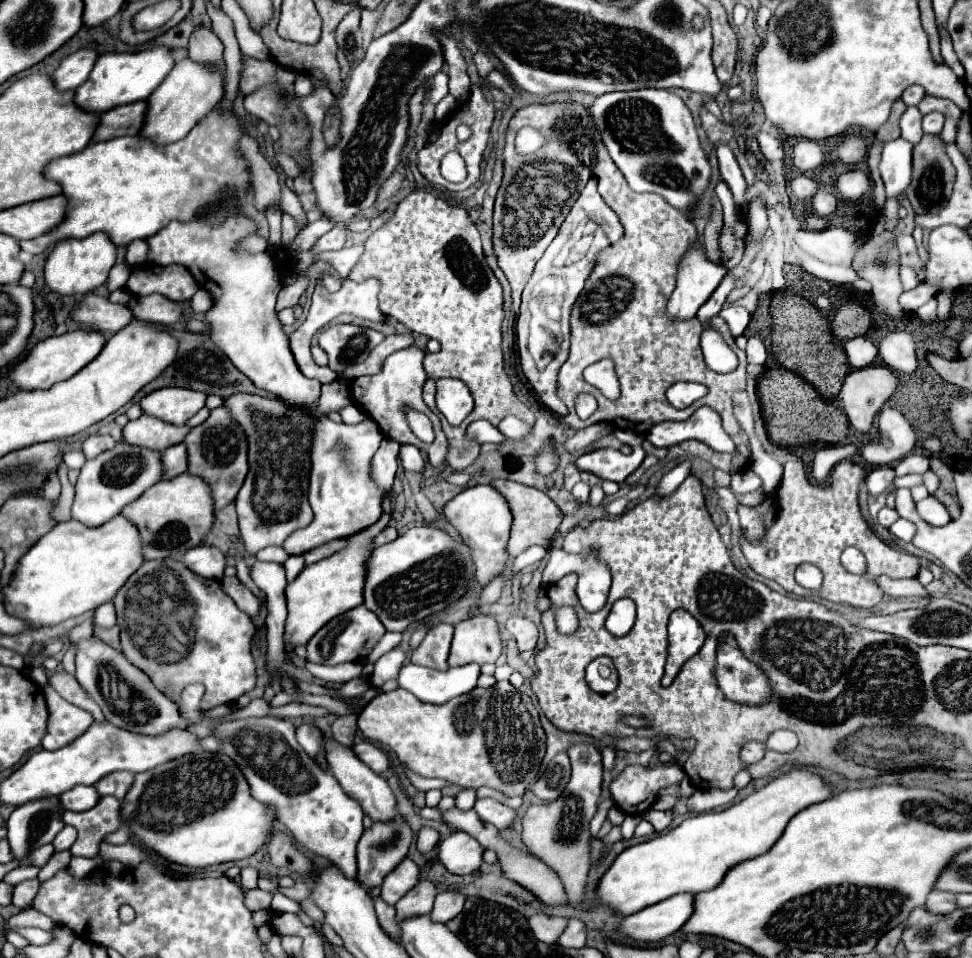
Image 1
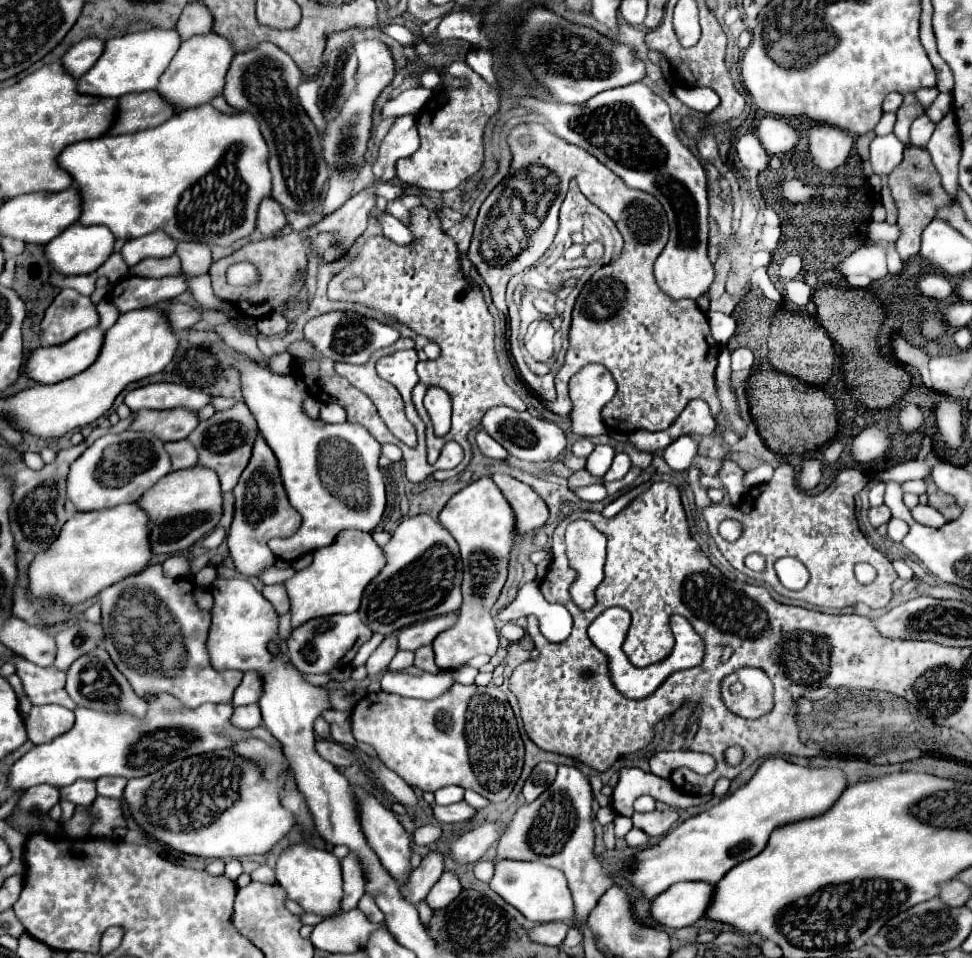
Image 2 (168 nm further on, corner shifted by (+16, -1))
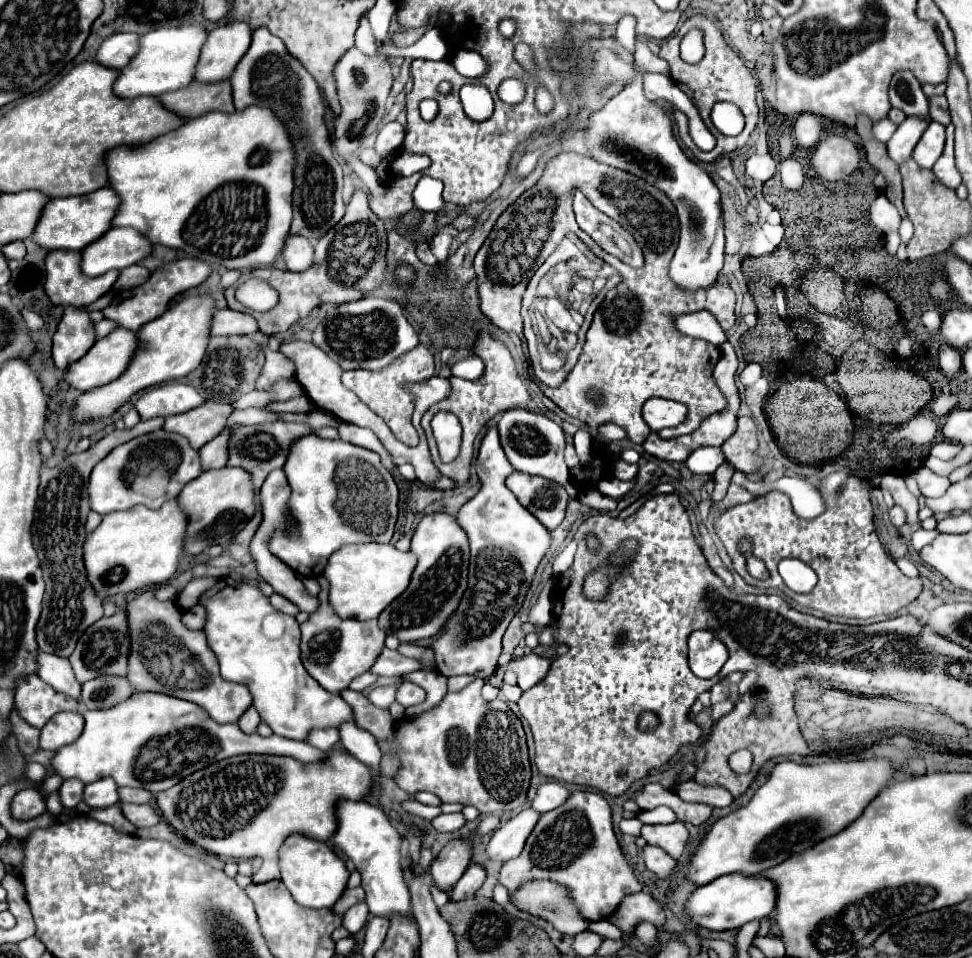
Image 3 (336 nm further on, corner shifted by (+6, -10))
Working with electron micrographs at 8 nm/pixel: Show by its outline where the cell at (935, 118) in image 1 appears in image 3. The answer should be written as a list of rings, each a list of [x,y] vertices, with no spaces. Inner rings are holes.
[[[932,122],[928,126],[928,130],[922,134],[920,142],[916,144],[914,148],[914,162],[920,166],[920,168],[932,168],[934,162],[942,156],[942,150],[944,150],[944,140],[946,140],[946,134],[944,134],[944,126],[938,124],[938,122]]]

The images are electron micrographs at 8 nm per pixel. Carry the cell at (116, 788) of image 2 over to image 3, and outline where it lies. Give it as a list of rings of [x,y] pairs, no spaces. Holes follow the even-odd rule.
[[[120,788],[120,802],[132,802],[132,804],[148,804],[152,800],[152,794],[140,788]]]

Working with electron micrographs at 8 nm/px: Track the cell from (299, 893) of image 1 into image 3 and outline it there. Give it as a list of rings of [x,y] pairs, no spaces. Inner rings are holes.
[[[361,886],[351,889],[347,888],[344,892],[346,893],[343,893],[341,898],[332,908],[334,912],[340,915],[344,915],[344,913],[354,904],[365,900],[365,891]]]

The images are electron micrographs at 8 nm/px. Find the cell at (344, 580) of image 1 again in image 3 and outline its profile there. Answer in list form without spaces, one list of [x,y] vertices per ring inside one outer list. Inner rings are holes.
[[[352,544],[344,546],[338,552],[334,552],[328,560],[328,566],[324,570],[324,578],[330,582],[330,604],[334,606],[336,614],[342,618],[378,618],[380,612],[390,604],[390,600],[396,600],[404,588],[410,584],[410,576],[416,568],[416,560],[412,552],[400,552],[392,544]]]

